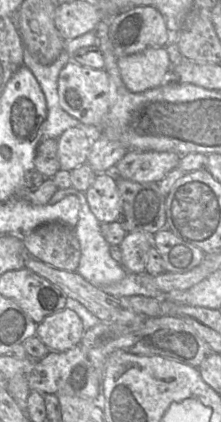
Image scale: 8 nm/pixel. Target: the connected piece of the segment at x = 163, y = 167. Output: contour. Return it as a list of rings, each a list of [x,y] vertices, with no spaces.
[[[129,150],[112,172],[116,177],[133,182],[159,182],[178,167],[180,158],[174,152]]]

